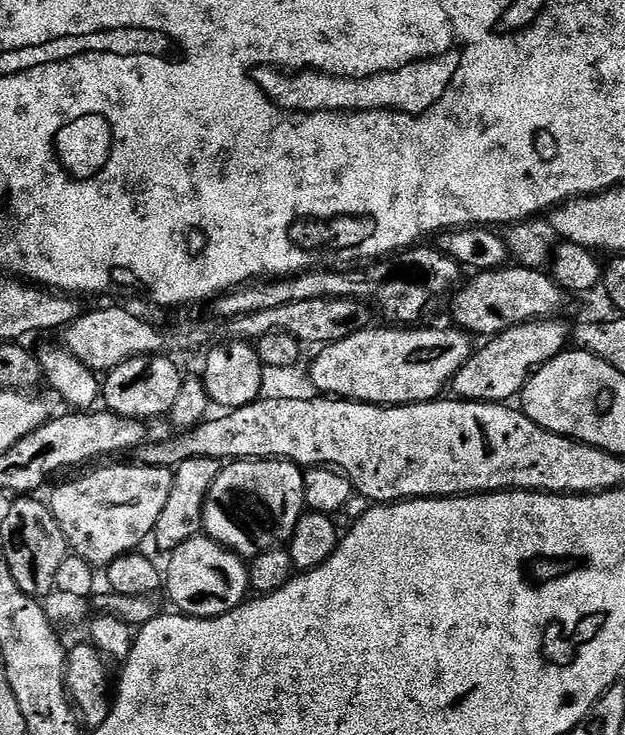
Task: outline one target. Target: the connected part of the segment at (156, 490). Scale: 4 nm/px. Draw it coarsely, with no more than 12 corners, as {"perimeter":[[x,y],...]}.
{"perimeter":[[116,464],[52,492],[69,549],[106,566],[141,547],[173,469]]}

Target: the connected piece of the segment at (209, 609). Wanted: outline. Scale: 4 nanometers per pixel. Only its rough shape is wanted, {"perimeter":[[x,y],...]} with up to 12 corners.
{"perimeter":[[207,534],[167,557],[177,613],[214,618],[243,604],[249,565]]}

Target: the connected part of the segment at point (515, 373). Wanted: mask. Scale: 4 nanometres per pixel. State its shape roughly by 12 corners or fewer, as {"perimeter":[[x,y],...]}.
{"perimeter":[[563,319],[491,337],[450,388],[486,404],[519,397],[570,344]]}

